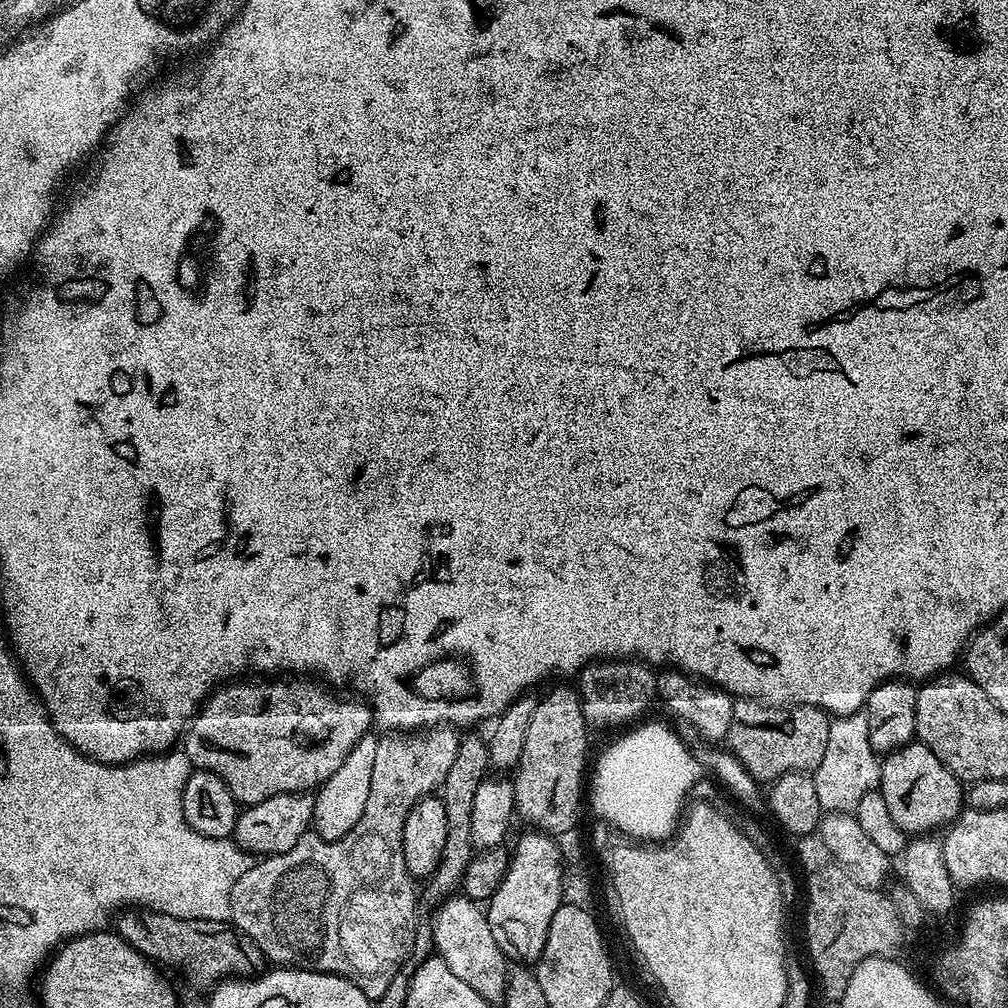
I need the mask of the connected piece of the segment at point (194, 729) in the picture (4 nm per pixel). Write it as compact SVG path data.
M240 678L235 682L225 683L209 695L208 699L201 704L199 712L189 720L188 727L182 737L182 751L190 758L193 769L213 772L214 775L217 775L229 787L230 794L240 806L257 804L266 798L274 798L278 794L286 794L287 792L307 793L309 790L324 784L334 774L338 766L342 765L346 756L350 754L355 743L363 735L366 735L374 724L374 713L363 699L351 700L350 697L339 696L336 692L339 691L312 678Z

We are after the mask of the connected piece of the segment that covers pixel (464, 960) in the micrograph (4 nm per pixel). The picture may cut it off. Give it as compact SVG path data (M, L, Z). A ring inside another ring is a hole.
M453 894L435 912L436 917L430 920L432 943L446 966L450 966L450 970L454 970L454 974L458 974L458 978L466 981L471 988L478 990L484 1000L503 1001L508 991L510 964L498 942L494 942L485 909L464 894Z

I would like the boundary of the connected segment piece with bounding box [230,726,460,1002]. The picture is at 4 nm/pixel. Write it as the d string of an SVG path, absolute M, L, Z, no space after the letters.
M428 726L423 730L396 730L391 734L379 737L375 751L374 772L371 775L370 798L367 799L365 813L361 820L349 833L340 840L326 841L317 834L306 834L290 850L274 852L257 859L238 882L234 882L234 890L230 894L230 910L232 911L231 923L244 935L250 937L265 957L273 965L291 966L293 968L306 968L313 972L330 972L333 976L345 976L345 978L366 998L373 1002L380 1000L382 994L386 994L386 986L394 982L394 974L398 974L404 966L405 960L409 959L418 917L416 917L416 900L418 904L418 888L415 888L414 877L406 870L406 858L402 854L402 830L406 826L406 814L414 807L417 800L424 796L433 795L444 783L446 773L458 754L460 736L457 729L452 726Z

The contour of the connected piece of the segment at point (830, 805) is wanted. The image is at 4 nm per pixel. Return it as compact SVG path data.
M867 713L835 717L826 742L825 757L812 773L818 802L823 811L852 812L864 794L879 787L881 761L870 746Z

